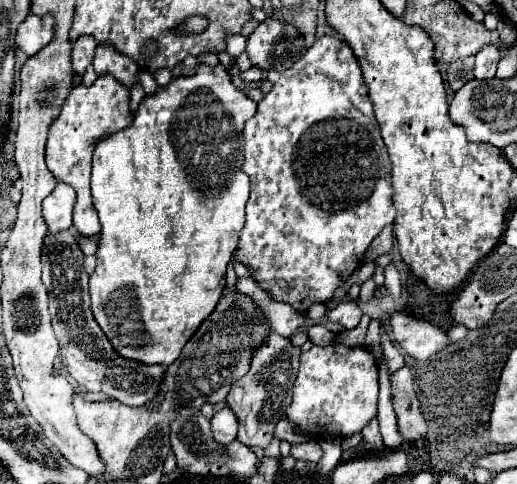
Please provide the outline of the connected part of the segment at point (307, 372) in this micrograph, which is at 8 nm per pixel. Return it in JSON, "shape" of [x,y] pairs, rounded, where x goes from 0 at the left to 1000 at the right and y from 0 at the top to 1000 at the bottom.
{"shape":[[[605,715],[582,731],[578,769],[567,798],[567,826],[555,843],[555,864],[578,888],[609,909],[667,905],[698,893],[718,864],[729,860],[733,764],[725,736],[706,715]]]}

